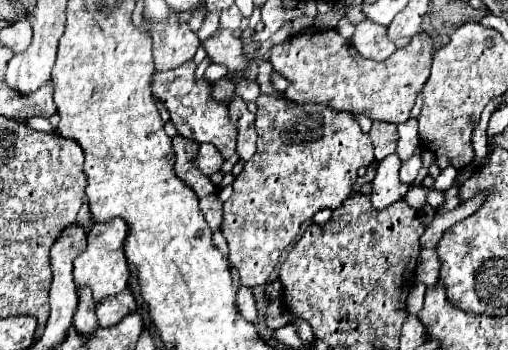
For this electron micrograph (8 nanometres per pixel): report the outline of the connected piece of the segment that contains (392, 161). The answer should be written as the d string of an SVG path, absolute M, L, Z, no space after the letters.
M387 155L383 161L377 163L377 173L371 181L371 205L375 211L381 211L383 207L403 199L409 185L399 181L399 167L401 161L397 155Z

